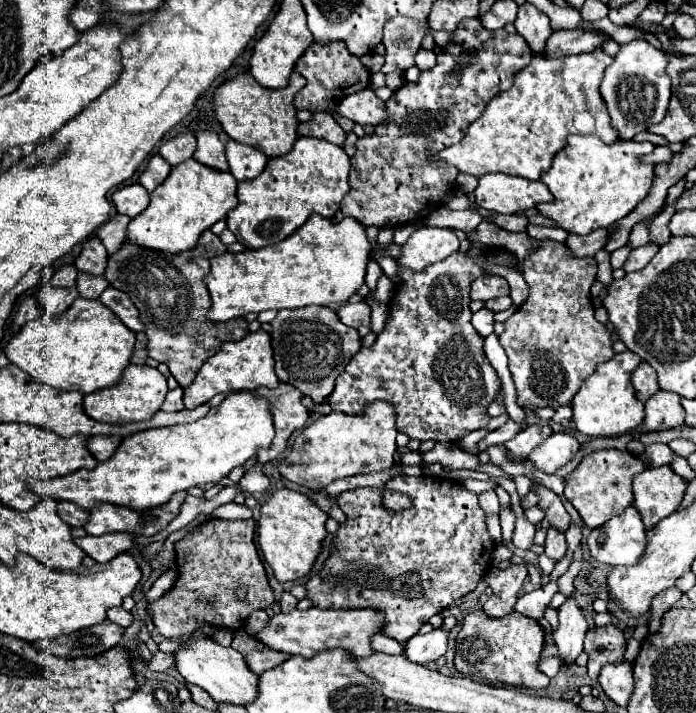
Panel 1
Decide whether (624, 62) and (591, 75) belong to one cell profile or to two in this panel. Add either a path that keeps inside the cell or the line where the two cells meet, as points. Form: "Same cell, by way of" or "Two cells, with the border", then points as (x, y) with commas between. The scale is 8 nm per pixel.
Two cells, with the border (613, 58), (613, 63), (603, 73), (603, 78), (599, 85), (599, 93), (606, 105), (611, 127), (618, 133), (618, 138)

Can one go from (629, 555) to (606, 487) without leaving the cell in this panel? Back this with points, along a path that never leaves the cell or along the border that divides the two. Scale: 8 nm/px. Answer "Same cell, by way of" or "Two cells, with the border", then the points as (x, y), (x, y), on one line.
Two cells, with the border (592, 530), (609, 521), (611, 517), (620, 515), (627, 507), (633, 504)

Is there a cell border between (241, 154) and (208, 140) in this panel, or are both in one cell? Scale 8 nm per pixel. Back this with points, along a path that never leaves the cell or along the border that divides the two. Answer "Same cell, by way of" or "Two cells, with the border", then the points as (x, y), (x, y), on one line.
Two cells, with the border (226, 142), (225, 155), (228, 161), (229, 172)

